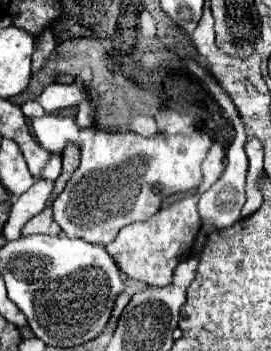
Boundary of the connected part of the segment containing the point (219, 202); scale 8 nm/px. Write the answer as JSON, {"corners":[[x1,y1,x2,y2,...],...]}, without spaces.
{"corners":[[213,84,211,86,211,96,219,102,219,106,223,110,223,116,229,116,229,120,231,120,231,124,237,132,235,140,231,142,231,146,227,150,227,162,225,162,225,170,223,170,221,178,207,192,203,192,199,196,199,214,201,214,203,226,215,226,217,230,221,230,221,228,229,228,229,226,233,226,235,222,241,220,241,208,245,204,245,178,247,178,247,168,249,168,247,154,245,154,247,134,245,134,245,128,243,128,243,122,241,122,241,114,237,110,235,102,231,100,229,92,223,86]]}

